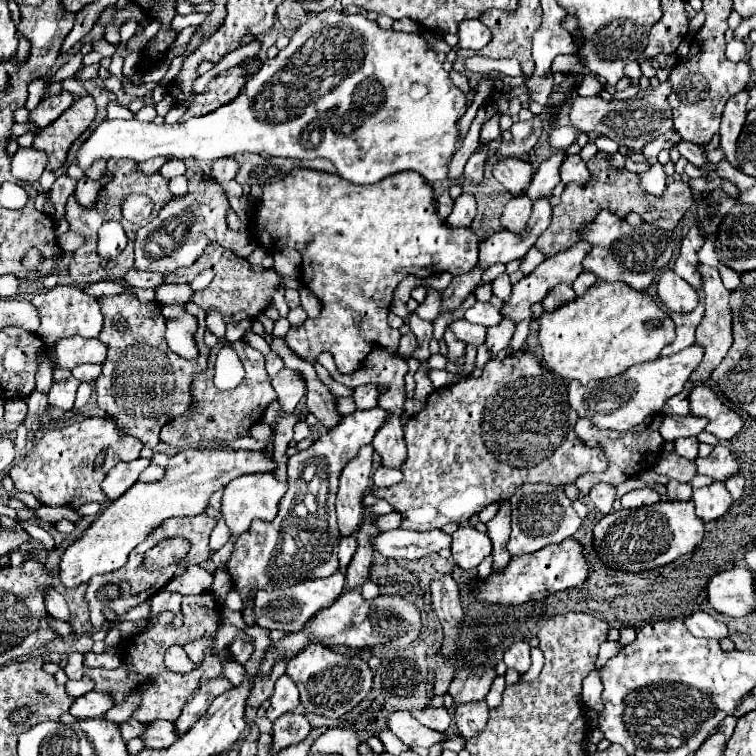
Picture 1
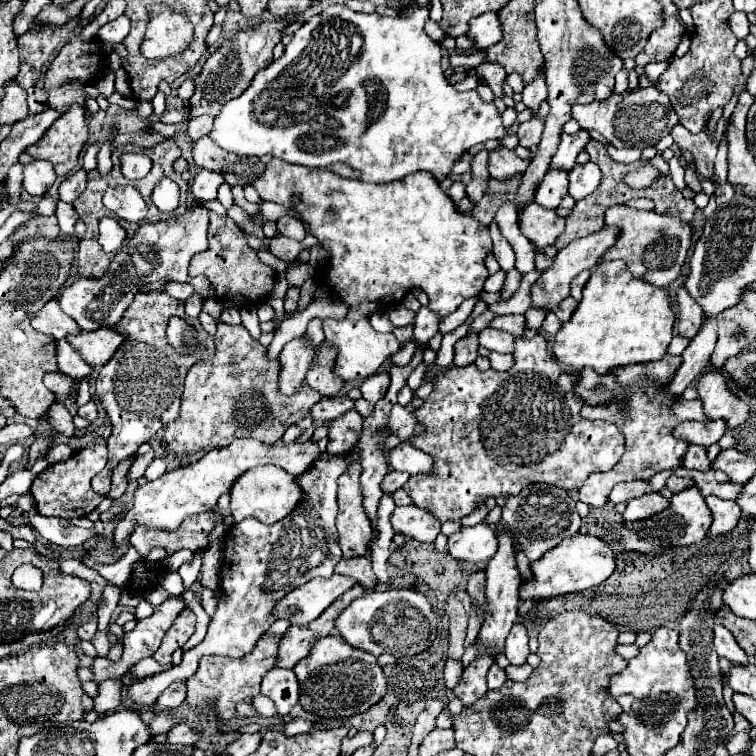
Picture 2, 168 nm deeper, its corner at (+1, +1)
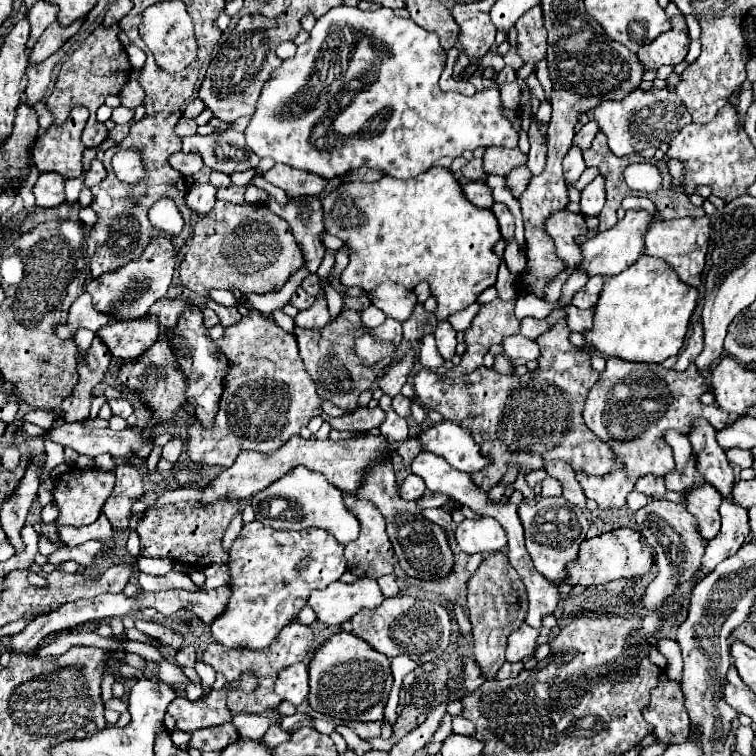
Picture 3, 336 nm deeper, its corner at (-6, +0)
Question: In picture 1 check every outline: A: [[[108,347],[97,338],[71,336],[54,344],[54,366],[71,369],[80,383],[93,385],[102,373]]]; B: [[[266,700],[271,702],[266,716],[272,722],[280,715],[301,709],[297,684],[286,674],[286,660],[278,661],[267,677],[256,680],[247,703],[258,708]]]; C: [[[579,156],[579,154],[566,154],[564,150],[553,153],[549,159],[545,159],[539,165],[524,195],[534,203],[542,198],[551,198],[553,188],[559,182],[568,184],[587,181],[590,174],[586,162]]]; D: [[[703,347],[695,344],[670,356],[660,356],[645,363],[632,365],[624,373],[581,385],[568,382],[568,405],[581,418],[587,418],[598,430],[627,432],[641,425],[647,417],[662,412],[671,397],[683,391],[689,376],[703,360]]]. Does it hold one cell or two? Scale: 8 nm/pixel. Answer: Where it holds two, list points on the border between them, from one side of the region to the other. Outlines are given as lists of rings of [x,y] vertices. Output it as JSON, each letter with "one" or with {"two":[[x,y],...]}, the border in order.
{"A":{"two":[[101,364],[98,362],[86,362],[77,365],[72,370]]},"B":{"two":[[285,674],[274,683],[272,693],[268,699]]},"C":{"two":[[566,154],[558,167],[560,181]]},"D":"one"}

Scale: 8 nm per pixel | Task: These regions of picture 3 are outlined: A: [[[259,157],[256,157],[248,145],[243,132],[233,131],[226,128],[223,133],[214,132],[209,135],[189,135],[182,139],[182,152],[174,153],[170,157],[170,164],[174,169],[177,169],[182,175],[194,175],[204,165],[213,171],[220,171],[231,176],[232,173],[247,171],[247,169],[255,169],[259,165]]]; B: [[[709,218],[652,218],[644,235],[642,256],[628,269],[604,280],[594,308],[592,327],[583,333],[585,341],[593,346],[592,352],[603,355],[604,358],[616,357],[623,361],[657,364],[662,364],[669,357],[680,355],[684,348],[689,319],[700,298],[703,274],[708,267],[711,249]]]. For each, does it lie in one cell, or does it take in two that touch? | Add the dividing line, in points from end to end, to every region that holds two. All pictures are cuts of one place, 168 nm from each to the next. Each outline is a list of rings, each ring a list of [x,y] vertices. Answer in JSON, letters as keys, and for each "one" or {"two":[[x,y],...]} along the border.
{"A":{"two":[[182,152],[196,152],[204,164]]},"B":{"two":[[642,255],[647,254],[661,258],[683,282],[699,289]]}}

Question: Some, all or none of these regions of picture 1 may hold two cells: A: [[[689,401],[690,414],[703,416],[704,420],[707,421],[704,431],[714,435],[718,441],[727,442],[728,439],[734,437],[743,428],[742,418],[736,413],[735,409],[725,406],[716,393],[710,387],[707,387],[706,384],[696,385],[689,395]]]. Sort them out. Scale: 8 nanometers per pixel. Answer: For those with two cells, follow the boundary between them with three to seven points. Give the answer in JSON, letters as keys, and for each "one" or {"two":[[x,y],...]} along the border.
{"A":"one"}

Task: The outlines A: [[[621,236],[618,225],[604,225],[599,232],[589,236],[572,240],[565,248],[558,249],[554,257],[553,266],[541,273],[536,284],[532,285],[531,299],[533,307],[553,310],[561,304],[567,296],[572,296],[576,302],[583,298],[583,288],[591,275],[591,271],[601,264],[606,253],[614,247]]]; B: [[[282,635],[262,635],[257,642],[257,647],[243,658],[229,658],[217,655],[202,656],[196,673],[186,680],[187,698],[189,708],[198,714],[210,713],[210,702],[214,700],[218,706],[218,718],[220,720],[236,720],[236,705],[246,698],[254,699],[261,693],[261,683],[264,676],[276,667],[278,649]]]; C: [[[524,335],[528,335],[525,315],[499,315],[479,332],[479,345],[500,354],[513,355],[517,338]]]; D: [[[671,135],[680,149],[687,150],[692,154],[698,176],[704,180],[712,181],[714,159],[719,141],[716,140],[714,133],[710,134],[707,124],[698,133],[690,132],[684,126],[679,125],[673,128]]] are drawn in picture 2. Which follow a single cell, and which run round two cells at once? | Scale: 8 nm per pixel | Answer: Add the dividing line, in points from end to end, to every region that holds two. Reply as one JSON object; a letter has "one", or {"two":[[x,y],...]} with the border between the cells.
{"A":{"two":[[590,271],[583,270],[570,283],[569,295]]},"B":"one","C":{"two":[[489,327],[504,329],[516,339]]},"D":"one"}

